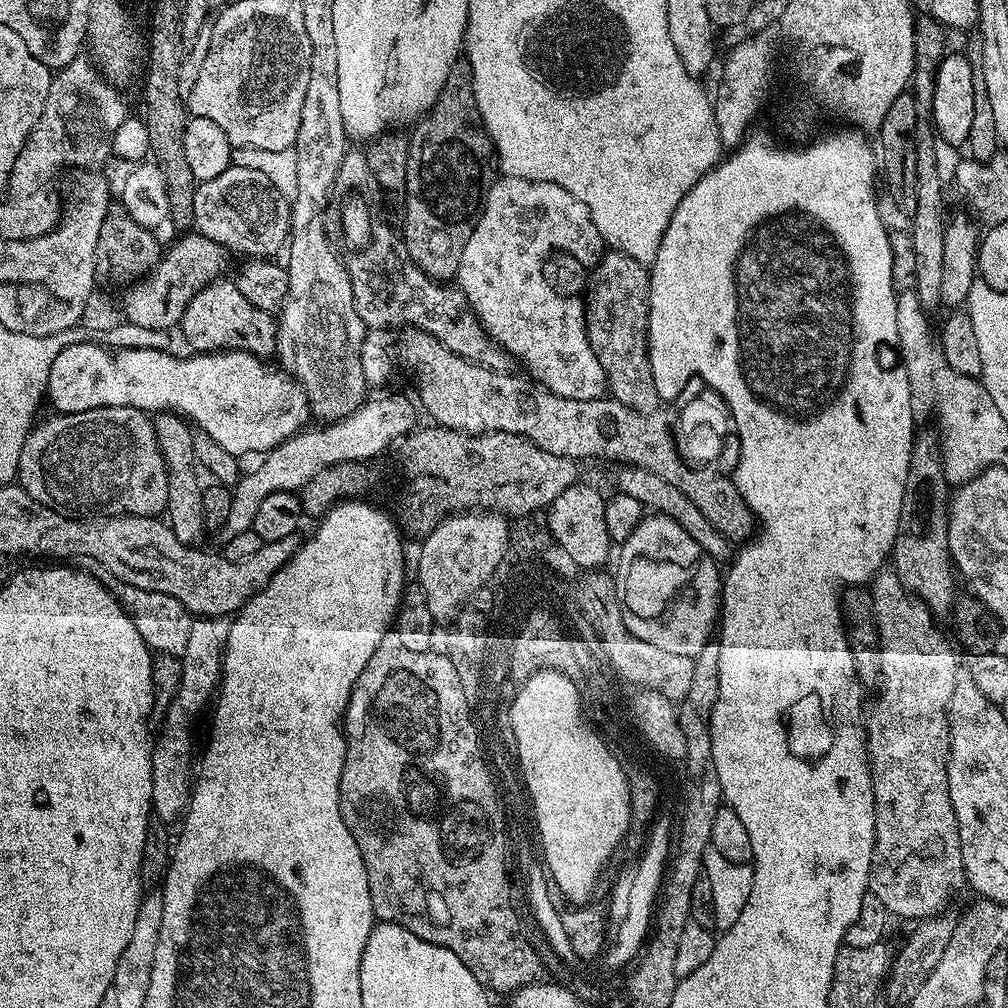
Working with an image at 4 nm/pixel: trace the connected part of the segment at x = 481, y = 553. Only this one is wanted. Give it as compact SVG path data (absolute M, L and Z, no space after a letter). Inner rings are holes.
M477 510L461 512L448 516L441 524L423 537L420 548L420 565L416 572L420 575L418 587L426 594L426 602L430 606L430 614L446 613L456 608L456 600L464 596L464 592L472 592L493 565L500 558L504 548L504 527L500 520L488 519Z

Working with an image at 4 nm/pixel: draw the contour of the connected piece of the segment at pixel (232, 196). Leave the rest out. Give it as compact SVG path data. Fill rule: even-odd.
M232 164L216 178L199 181L192 203L192 220L195 231L218 242L226 250L241 252L244 258L272 258L276 251L285 247L290 235L290 200L270 182L266 174L250 170L246 166Z

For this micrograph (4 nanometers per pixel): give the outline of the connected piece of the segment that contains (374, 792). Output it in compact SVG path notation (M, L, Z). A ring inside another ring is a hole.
M385 642L381 644L379 650L372 655L370 662L366 662L366 666L362 670L358 682L352 687L352 696L348 700L348 708L344 712L342 721L344 741L346 742L346 762L344 763L342 778L340 779L340 809L342 810L342 818L350 830L350 834L354 834L354 842L358 842L358 850L362 854L362 862L366 866L366 882L370 886L370 902L372 903L373 917L375 917L377 921L386 924L402 926L406 930L410 930L410 934L414 934L426 942L434 942L438 946L442 946L446 950L458 954L458 958L462 958L462 962L468 967L470 974L474 974L474 978L478 978L478 982L484 985L485 989L488 990L491 990L493 986L502 986L502 976L490 976L490 960L484 960L484 958L512 958L512 954L514 954L514 956L518 954L518 946L522 946L522 944L518 944L518 942L514 944L514 942L510 940L510 936L506 938L504 844L500 844L500 816L529 816L533 811L530 807L530 801L524 786L522 762L518 758L518 742L514 738L514 717L515 711L512 704L508 704L505 708L496 708L496 712L492 712L492 716L484 716L484 712L480 712L480 708L464 708L462 684L459 679L456 679L456 673L453 672L451 664L448 664L446 660L437 659L437 656L417 655L414 650L406 650L406 646L402 646L399 642Z

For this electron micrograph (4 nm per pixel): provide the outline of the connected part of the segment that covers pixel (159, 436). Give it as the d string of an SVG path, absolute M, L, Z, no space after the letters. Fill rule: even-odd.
M160 414L155 417L156 440L160 443L160 452L168 463L168 506L166 523L178 538L178 542L189 546L199 545L200 532L205 531L202 498L204 489L202 481L196 477L196 444L192 440L193 429L181 417L175 414Z

